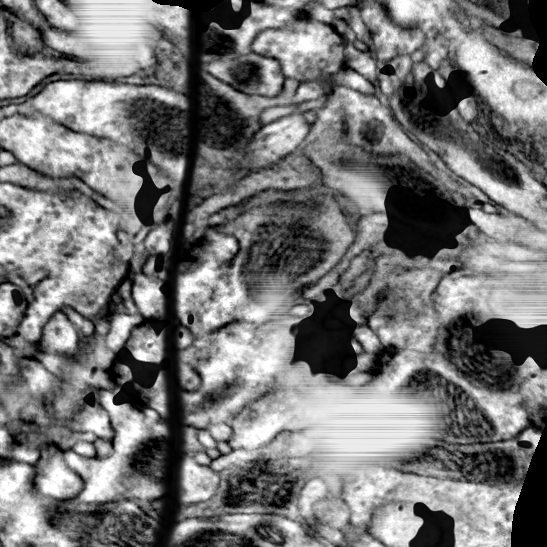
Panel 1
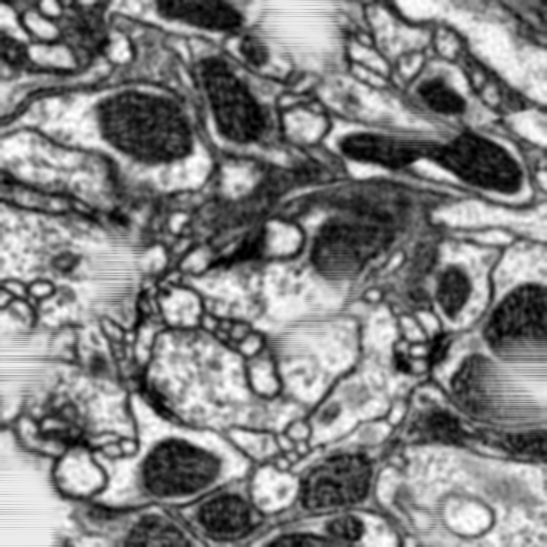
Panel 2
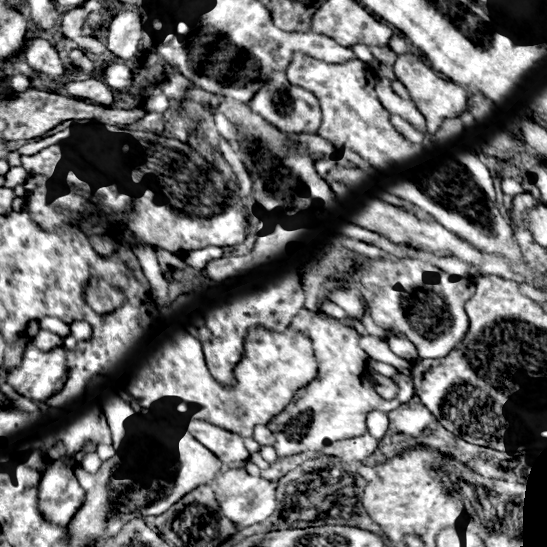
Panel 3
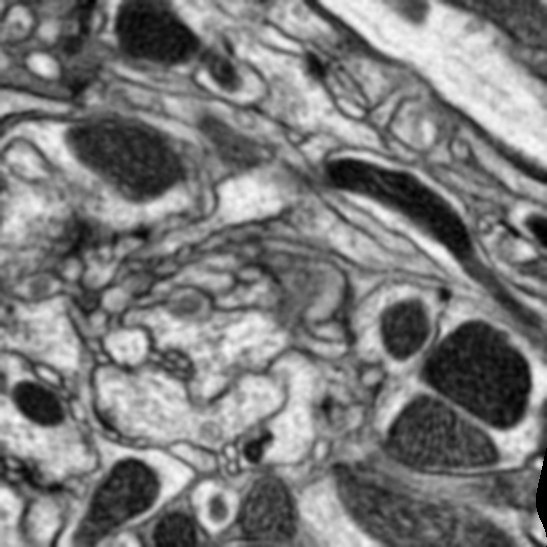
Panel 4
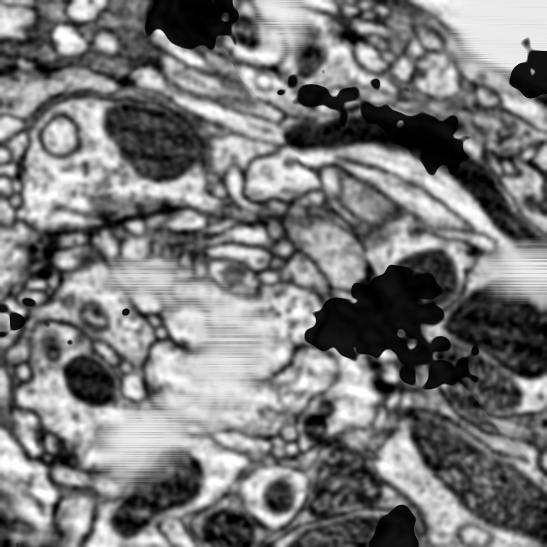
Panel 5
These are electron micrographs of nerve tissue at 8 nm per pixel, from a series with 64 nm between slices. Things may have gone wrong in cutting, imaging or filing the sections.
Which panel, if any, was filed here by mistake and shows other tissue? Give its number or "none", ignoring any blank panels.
none

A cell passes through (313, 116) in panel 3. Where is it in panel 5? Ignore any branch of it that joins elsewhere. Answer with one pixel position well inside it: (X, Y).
(252, 41)

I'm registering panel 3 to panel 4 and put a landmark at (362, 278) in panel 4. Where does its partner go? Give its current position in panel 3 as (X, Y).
(361, 242)

